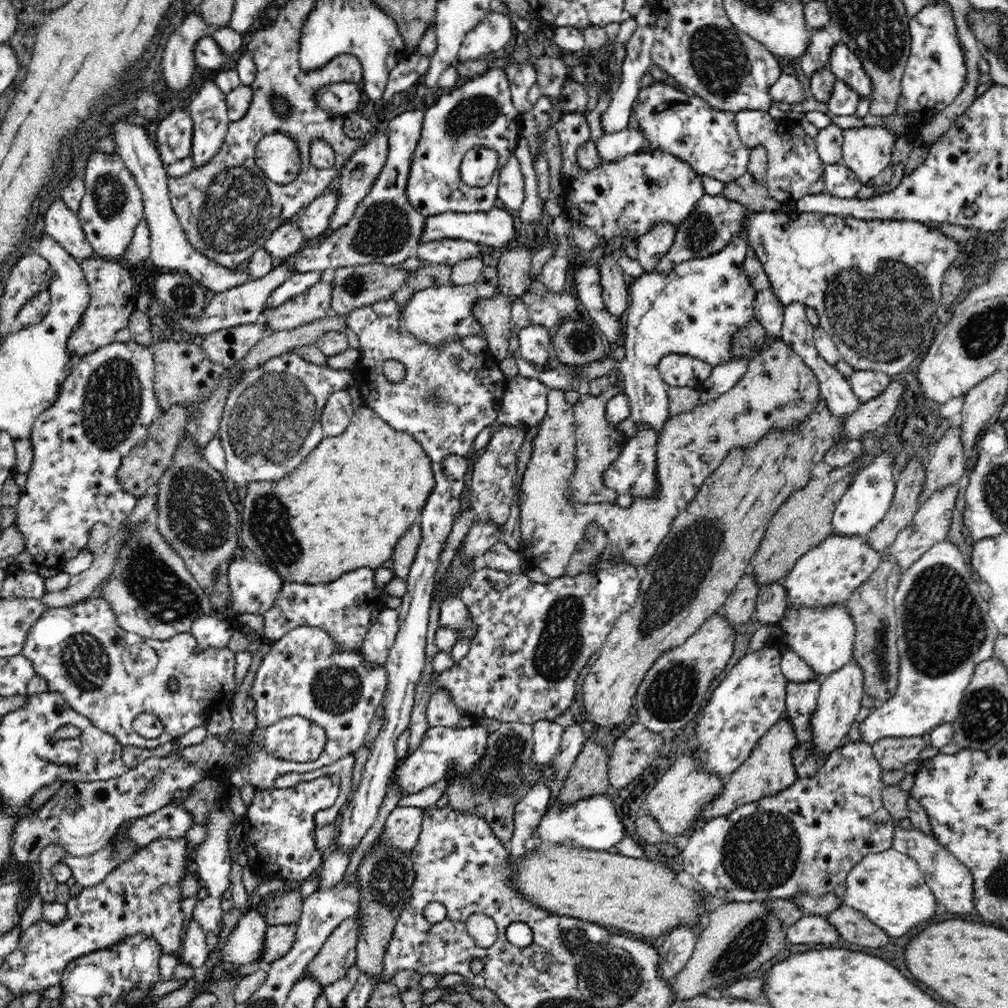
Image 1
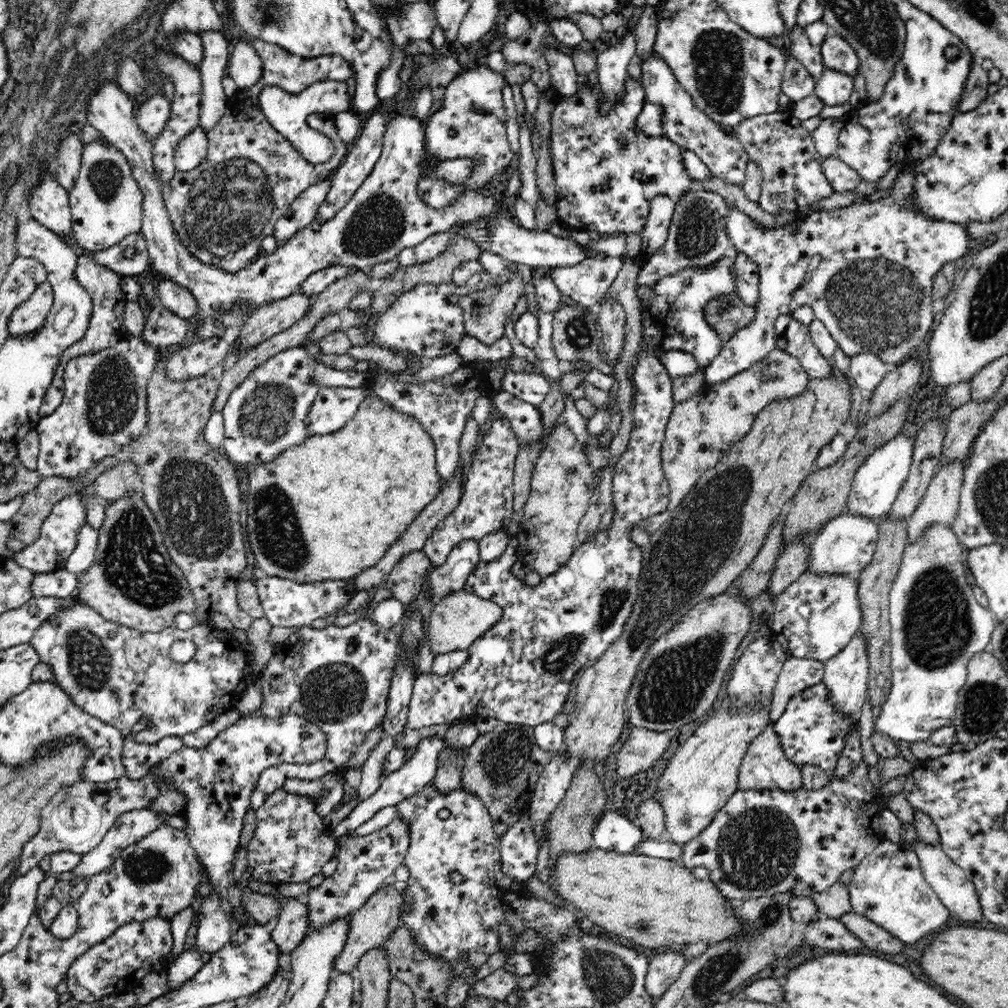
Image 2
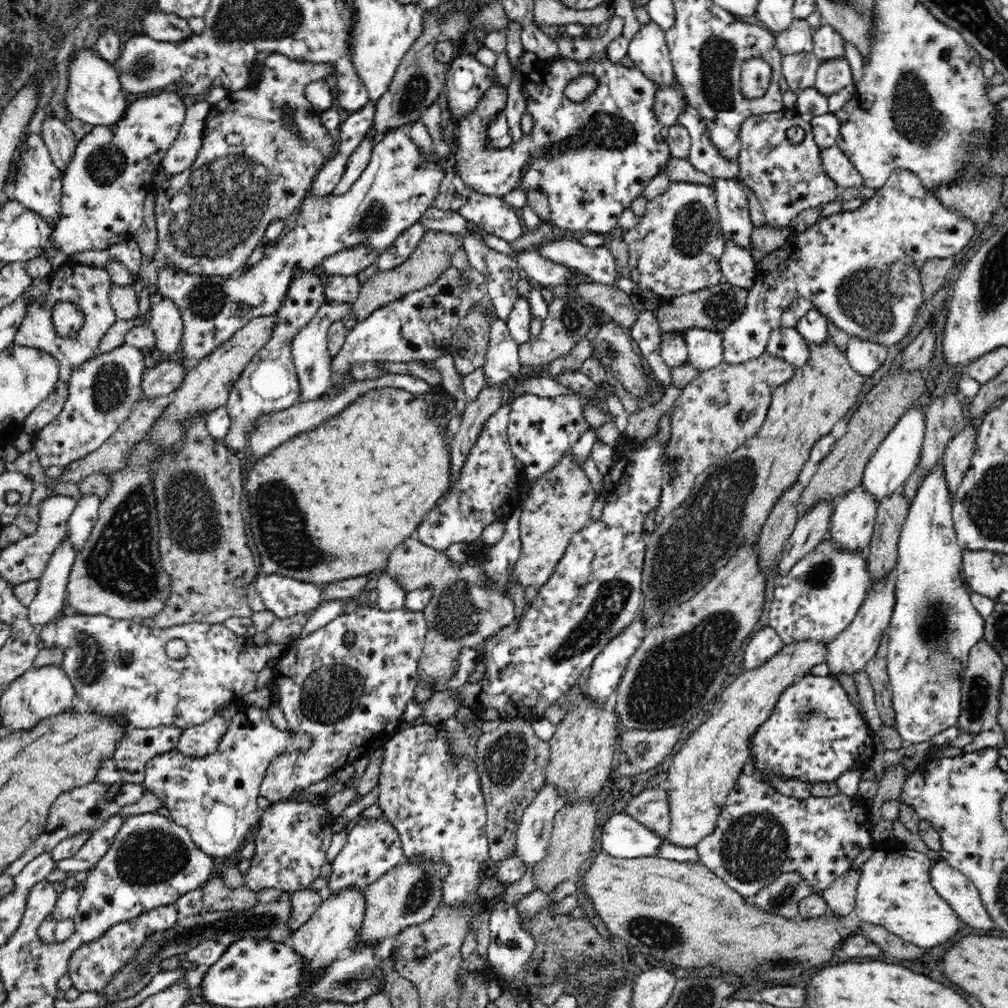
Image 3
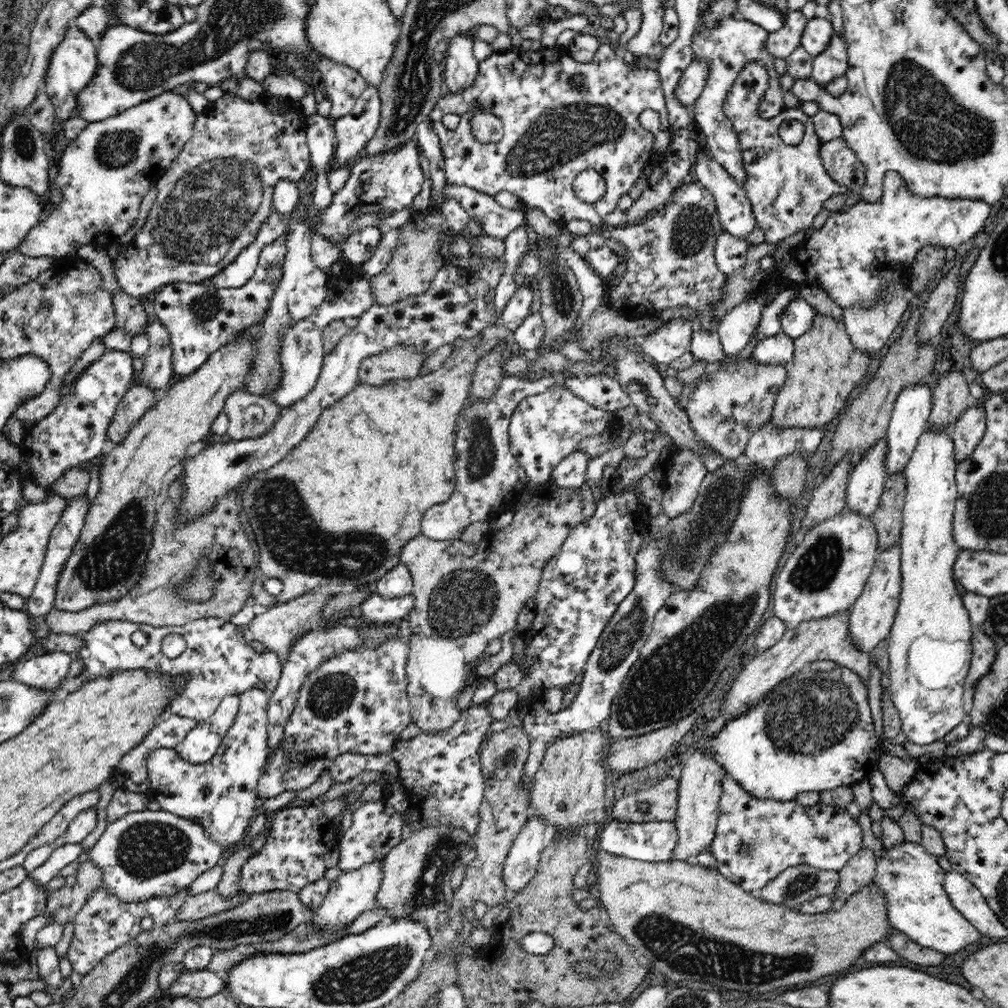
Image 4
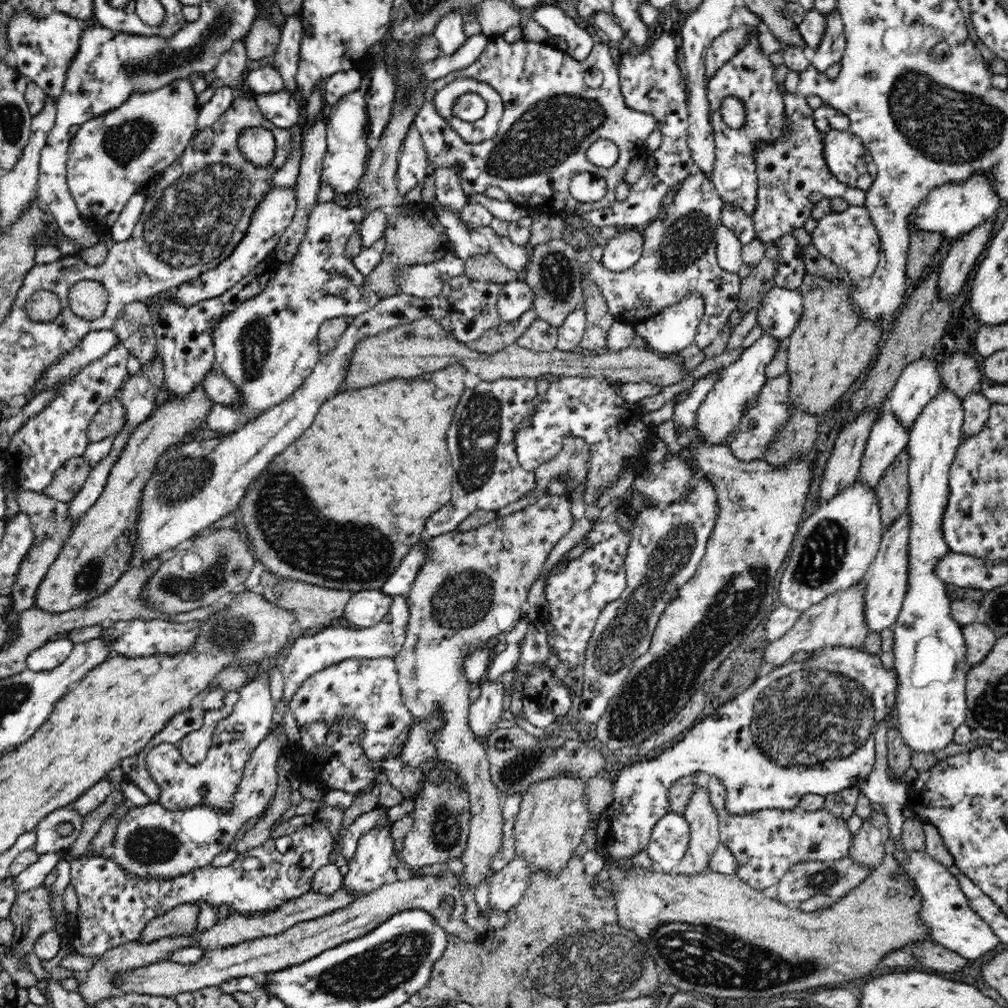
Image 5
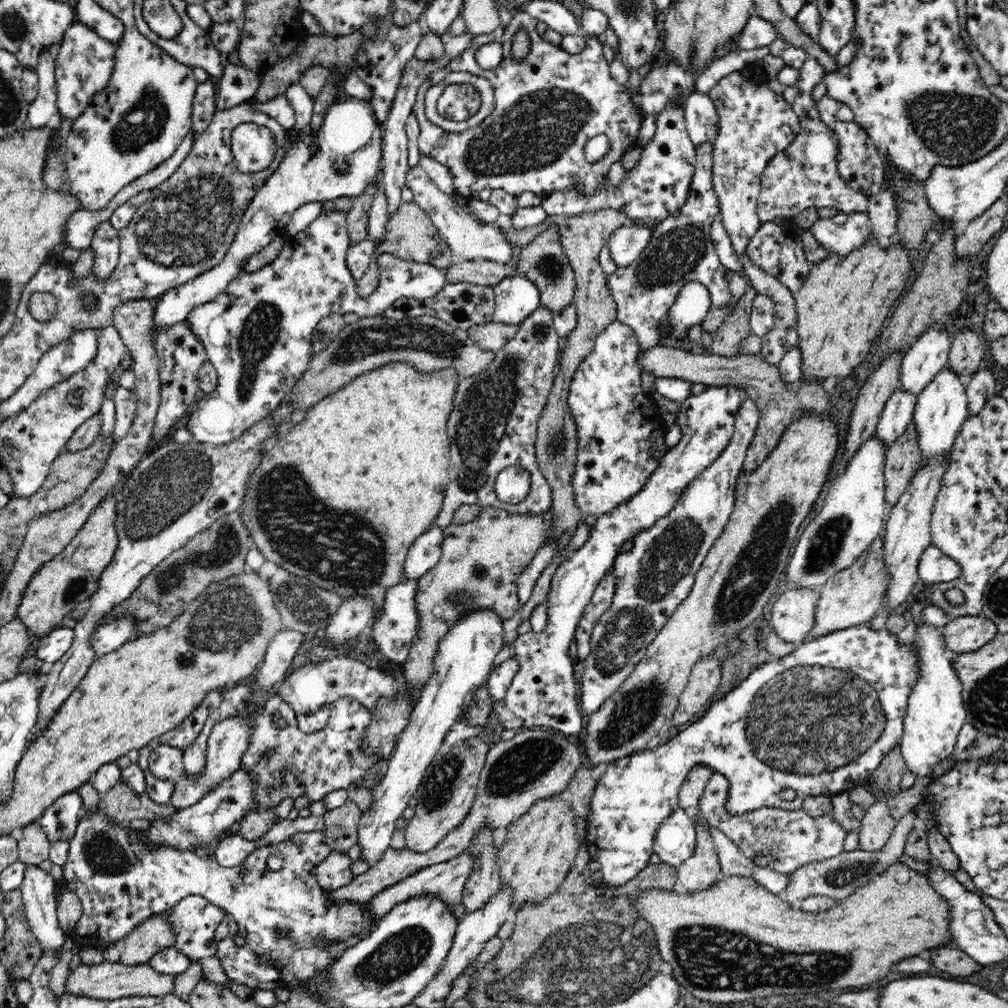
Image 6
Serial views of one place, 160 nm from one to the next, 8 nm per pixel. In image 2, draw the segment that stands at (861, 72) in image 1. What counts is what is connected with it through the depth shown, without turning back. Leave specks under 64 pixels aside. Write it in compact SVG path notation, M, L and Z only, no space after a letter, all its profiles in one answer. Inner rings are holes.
M830 33L820 46L825 67L854 78L859 72L857 52L840 35Z

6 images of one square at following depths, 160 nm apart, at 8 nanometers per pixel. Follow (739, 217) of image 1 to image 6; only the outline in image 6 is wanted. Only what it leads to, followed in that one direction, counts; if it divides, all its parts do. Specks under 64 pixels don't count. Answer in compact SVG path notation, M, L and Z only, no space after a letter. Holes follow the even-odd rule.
M712 143L697 146L696 152L695 172L685 204L674 215L651 224L652 237L648 247L632 264L624 268L618 267L612 274L607 275L608 289L610 289L610 294L617 307L617 320L634 330L641 350L656 346L663 340L662 320L668 315L680 289L690 281L698 281L706 286L711 297L710 314L706 321L701 324L701 333L714 334L732 311L732 305L730 305L732 293L730 292L728 279L726 279L726 268L719 261L714 243L712 243L712 224L721 216L720 201L718 201L718 196L713 188Z

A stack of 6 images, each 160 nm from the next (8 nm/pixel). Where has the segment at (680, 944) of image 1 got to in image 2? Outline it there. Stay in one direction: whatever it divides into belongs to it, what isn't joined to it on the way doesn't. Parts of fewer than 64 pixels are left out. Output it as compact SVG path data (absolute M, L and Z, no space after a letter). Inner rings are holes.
M653 952L650 955L645 987L654 999L659 999L678 978L687 963L682 952Z

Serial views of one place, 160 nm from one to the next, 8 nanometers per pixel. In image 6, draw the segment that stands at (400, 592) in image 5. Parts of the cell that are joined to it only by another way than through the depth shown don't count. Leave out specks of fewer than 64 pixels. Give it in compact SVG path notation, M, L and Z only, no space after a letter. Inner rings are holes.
M431 526L428 531L421 534L408 548L402 581L418 580L440 560L444 531L440 527Z

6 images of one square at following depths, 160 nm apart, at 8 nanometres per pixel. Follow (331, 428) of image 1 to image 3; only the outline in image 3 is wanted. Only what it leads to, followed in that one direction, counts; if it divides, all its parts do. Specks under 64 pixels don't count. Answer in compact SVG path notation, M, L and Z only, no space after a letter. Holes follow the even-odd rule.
M382 374L380 377L376 377L372 380L353 380L350 384L342 386L338 392L331 394L328 391L323 396L314 398L314 400L308 400L308 402L296 403L294 406L287 408L286 410L270 413L269 415L262 415L257 418L255 422L255 427L250 431L249 443L250 450L253 452L253 456L256 459L261 459L268 452L277 448L283 442L290 440L292 437L296 437L300 433L308 432L309 430L314 430L318 428L322 423L325 423L328 419L338 416L345 408L348 408L359 396L366 394L374 389L379 389L380 387L392 387L405 390L406 392L417 394L430 392L433 385L428 384L428 382L422 380L421 378L416 378L415 376L410 376L407 374Z

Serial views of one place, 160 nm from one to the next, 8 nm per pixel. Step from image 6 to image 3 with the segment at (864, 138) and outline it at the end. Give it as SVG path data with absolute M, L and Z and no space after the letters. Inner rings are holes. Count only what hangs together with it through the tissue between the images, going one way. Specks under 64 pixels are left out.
M838 145L821 150L821 159L826 175L838 187L859 187L863 183L862 176Z

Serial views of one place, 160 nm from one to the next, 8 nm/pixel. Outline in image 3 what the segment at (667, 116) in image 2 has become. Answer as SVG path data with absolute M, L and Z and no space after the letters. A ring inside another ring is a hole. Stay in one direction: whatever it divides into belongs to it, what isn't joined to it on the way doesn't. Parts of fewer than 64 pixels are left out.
M654 21L641 27L632 37L627 52L635 67L652 83L656 83L656 90L670 88L677 80L664 41L664 31L662 28L658 29L659 27ZM686 102L672 125L684 127L688 131L691 140L689 161L696 169L716 179L740 181L740 163L719 154L711 141L704 119L692 104Z

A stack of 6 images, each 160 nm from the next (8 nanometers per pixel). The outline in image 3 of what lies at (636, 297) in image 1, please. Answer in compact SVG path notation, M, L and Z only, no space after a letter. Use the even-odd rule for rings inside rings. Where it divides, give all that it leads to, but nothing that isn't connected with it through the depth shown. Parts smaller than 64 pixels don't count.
M693 326L672 333L684 337L689 350L689 362L694 368L704 371L723 361L723 336L720 333Z

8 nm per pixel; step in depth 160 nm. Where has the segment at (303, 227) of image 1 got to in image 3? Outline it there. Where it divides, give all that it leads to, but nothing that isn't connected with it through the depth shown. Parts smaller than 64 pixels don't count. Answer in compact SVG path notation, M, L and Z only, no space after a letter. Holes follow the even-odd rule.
M373 132L366 134L359 142L358 146L354 148L354 152L348 156L347 166L344 175L341 177L340 182L336 186L333 196L342 196L350 190L364 174L364 169L368 168L370 164L372 149L375 147L376 135Z

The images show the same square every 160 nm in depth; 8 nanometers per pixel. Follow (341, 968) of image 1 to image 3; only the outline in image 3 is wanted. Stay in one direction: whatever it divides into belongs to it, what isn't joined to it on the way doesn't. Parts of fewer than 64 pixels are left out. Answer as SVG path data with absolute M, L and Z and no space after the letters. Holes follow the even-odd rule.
M412 861L392 867L390 872L374 881L364 891L364 918L355 943L358 945L378 945L386 938L398 935L402 930L430 920L442 900L442 878L448 876L446 863L426 863L416 865Z

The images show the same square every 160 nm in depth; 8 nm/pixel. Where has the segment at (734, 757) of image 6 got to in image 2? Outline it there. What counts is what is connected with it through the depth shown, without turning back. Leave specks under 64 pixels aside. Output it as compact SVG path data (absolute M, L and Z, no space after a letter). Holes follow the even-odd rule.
M820 683L792 695L786 711L773 725L786 756L794 764L799 767L804 764L815 764L830 773L837 767L838 758L844 748L844 738L854 720L858 720L858 717L845 718L842 714L835 712L830 705L826 686Z

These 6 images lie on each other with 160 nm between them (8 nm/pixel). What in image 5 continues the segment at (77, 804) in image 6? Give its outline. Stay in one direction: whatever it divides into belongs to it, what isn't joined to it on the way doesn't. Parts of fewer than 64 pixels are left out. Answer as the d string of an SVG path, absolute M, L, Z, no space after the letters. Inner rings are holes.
M72 805L52 811L34 830L37 837L34 851L38 856L64 851L78 838L83 822L84 818L78 814L78 811L74 811ZM68 823L73 826L72 832L68 835L60 835L56 828L59 824Z

